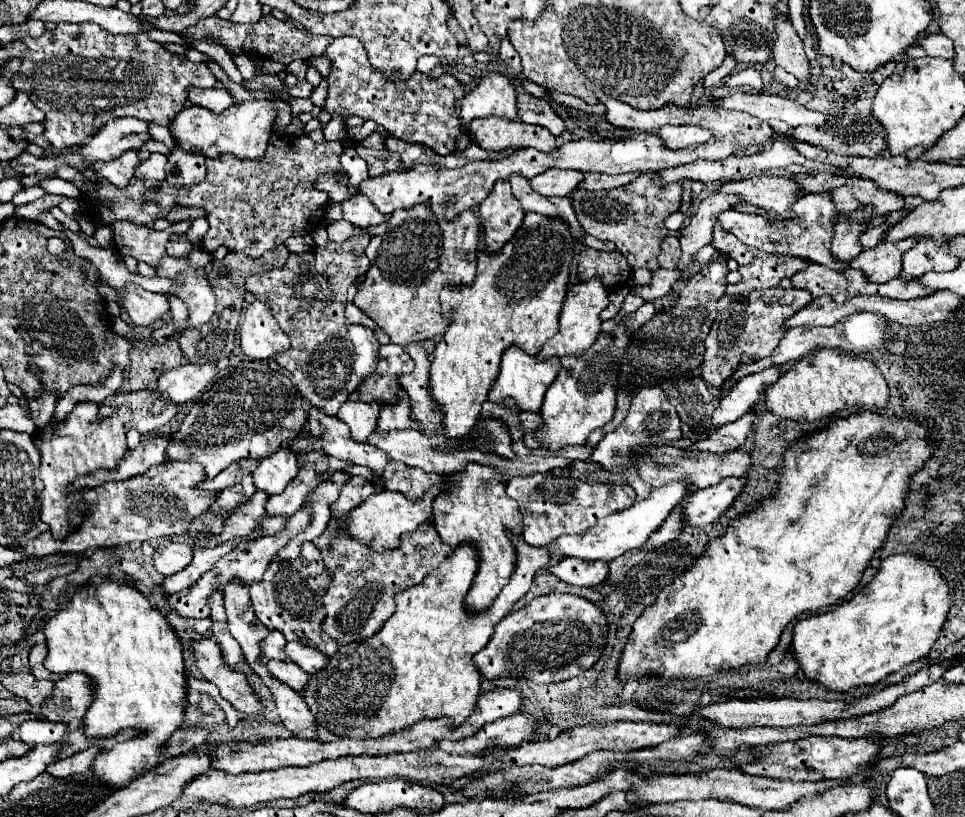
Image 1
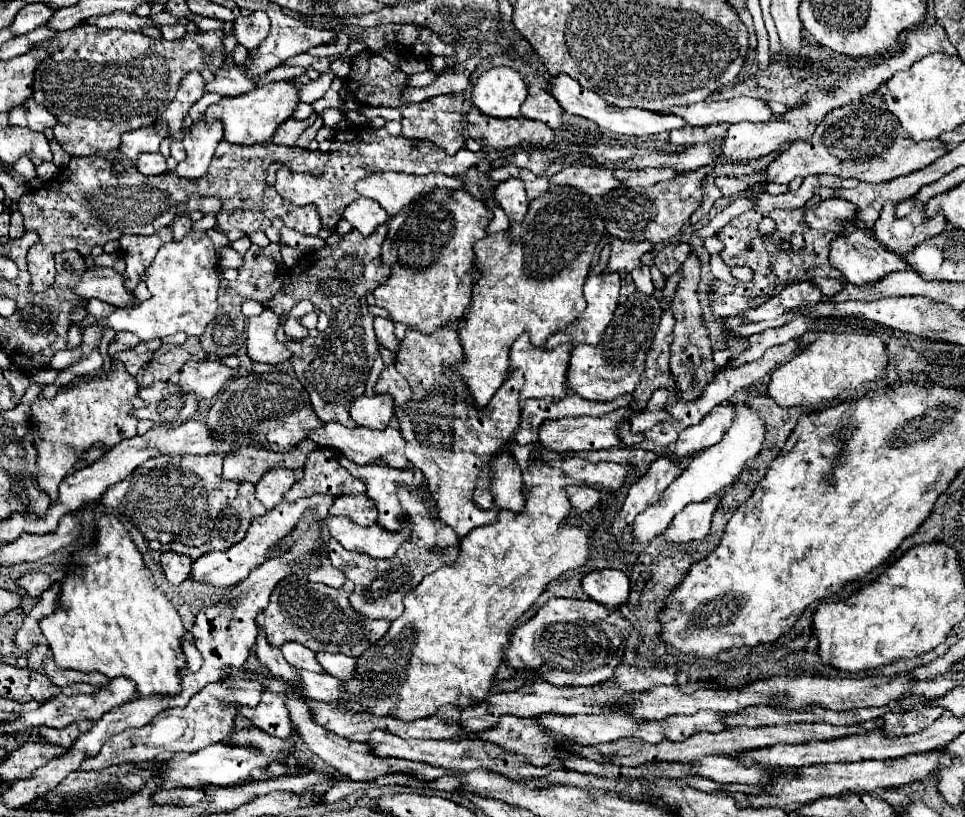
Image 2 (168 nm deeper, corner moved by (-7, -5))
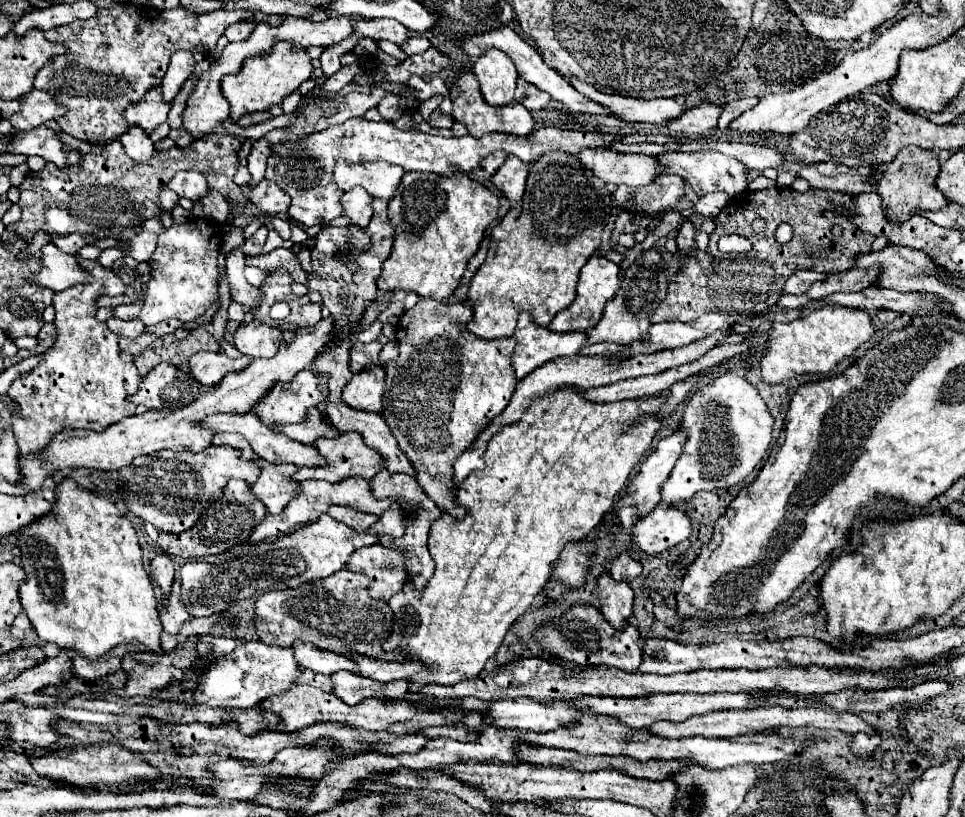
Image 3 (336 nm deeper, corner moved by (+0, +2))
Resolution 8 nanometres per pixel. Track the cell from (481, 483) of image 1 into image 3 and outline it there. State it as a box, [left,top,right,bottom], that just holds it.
[384,300,516,518]

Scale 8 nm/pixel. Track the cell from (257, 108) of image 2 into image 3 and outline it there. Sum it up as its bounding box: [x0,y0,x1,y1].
[222,42,314,120]

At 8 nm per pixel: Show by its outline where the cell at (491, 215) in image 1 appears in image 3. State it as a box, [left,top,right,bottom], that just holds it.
[492,156,528,208]

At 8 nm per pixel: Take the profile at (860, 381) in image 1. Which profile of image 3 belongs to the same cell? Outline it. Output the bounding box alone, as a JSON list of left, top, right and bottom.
[760,306,874,384]

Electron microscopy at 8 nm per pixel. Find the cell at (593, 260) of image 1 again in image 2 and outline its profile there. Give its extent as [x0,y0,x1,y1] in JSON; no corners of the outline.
[607,239,651,273]

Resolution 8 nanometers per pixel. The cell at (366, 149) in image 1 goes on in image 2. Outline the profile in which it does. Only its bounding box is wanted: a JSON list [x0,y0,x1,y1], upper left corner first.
[275,129,509,227]

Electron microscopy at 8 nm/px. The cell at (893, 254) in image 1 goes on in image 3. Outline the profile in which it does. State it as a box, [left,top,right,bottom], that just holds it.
[878,148,946,224]

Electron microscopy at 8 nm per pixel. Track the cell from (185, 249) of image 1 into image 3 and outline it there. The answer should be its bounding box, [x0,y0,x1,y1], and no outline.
[160,188,178,210]

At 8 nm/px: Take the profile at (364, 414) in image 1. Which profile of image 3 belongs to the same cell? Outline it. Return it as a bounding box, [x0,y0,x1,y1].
[342,364,384,412]

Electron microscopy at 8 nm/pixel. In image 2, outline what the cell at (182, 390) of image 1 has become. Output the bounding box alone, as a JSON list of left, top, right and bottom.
[179,361,237,399]

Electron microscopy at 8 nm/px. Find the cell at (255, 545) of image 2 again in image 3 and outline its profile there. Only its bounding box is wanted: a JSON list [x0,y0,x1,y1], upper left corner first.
[250,478,392,542]

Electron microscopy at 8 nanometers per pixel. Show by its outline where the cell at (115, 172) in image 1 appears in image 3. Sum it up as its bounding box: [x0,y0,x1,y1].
[124,86,170,132]

